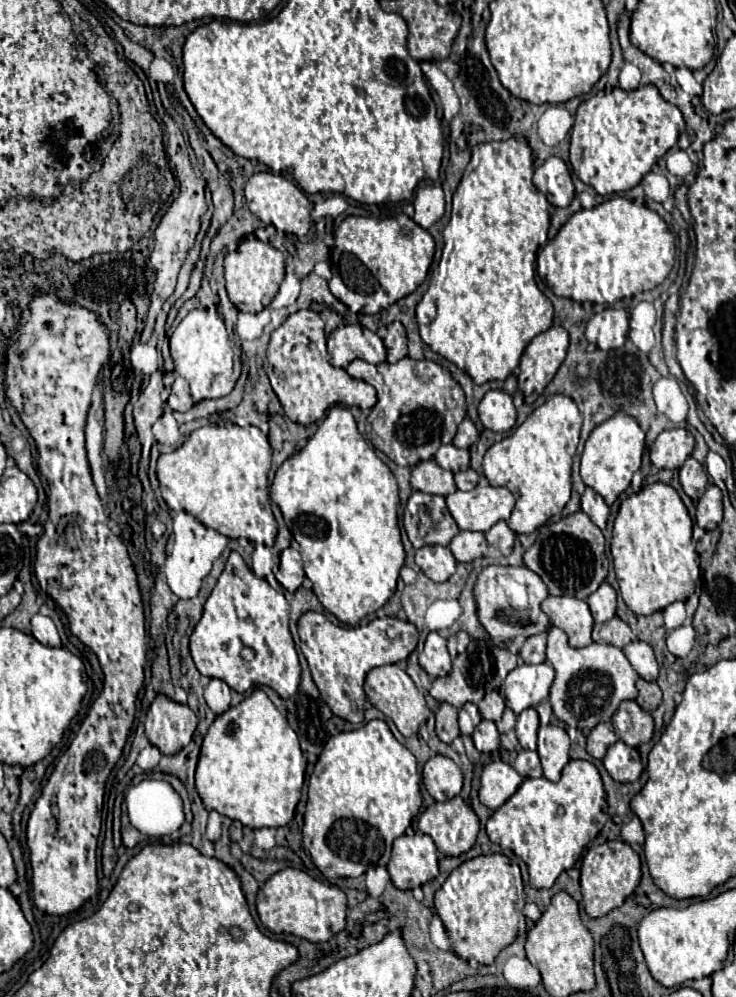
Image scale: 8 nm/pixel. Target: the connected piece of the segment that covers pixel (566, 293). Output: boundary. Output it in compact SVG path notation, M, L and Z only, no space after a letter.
M612 197L594 209L574 213L558 231L558 235L538 253L538 275L548 289L578 303L590 301L612 305L620 299L632 297L640 291L650 291L660 285L674 265L674 235L668 231L666 221L646 205L638 205L626 197Z

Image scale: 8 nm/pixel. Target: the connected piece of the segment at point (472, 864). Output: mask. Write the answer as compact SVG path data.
M480 855L464 861L436 891L434 903L450 935L452 951L462 959L474 957L478 963L490 965L496 955L516 939L516 935L526 931L521 871L506 855Z

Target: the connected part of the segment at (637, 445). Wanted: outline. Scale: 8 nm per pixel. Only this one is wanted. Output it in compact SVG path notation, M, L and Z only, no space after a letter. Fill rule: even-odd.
M624 411L614 413L590 433L580 461L580 475L582 475L582 481L588 487L596 489L596 493L600 493L608 505L616 501L616 497L630 485L632 475L640 469L642 453L646 445L644 439L646 435L638 425L638 421Z

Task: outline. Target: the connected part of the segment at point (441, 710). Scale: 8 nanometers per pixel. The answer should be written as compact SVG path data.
M440 703L436 711L436 733L444 743L450 743L460 735L458 729L458 709L450 703Z

